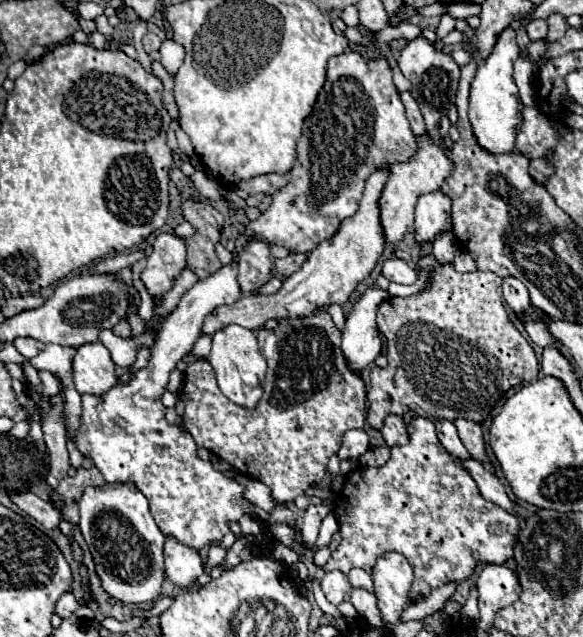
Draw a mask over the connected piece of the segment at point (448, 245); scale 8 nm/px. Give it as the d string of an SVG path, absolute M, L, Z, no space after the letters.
M454 233L450 235L440 235L434 243L432 243L432 255L436 259L438 265L448 265L454 261L454 251L456 251L456 239Z

